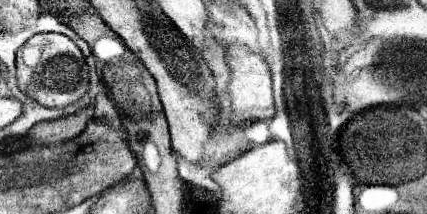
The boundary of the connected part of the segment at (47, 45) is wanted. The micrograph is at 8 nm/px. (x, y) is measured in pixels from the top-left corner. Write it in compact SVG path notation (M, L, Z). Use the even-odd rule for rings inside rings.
M38 33L16 53L18 87L44 107L66 107L80 101L90 87L90 73L82 51L72 39L60 33Z

